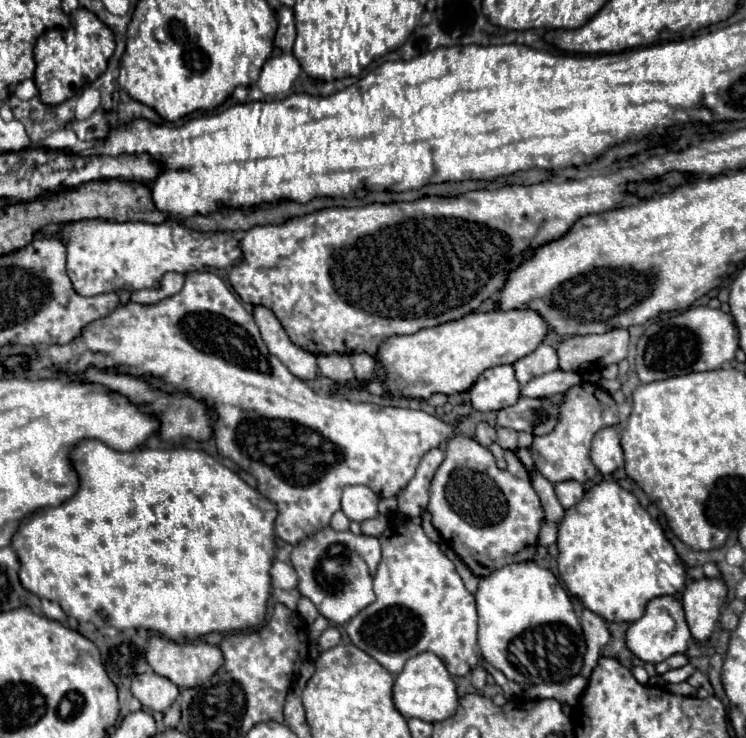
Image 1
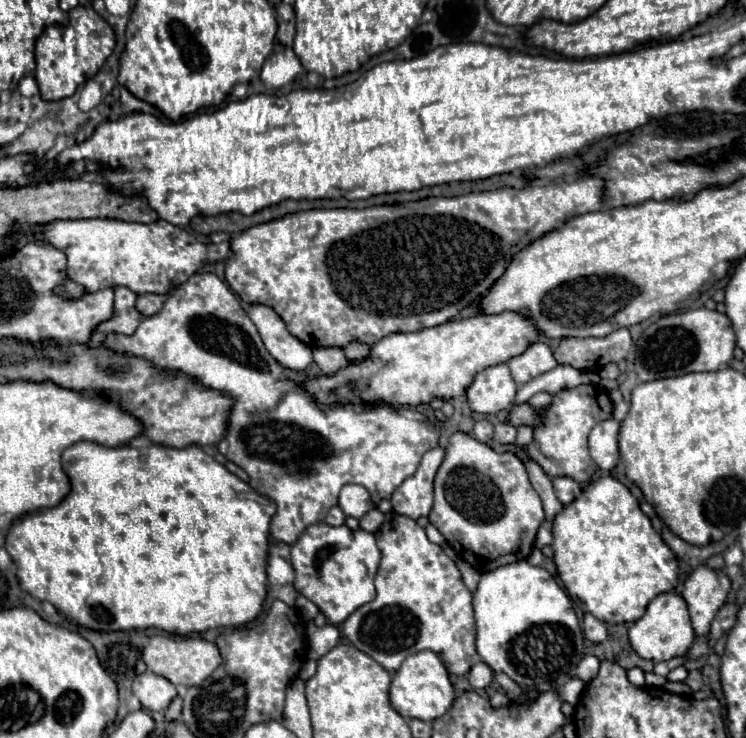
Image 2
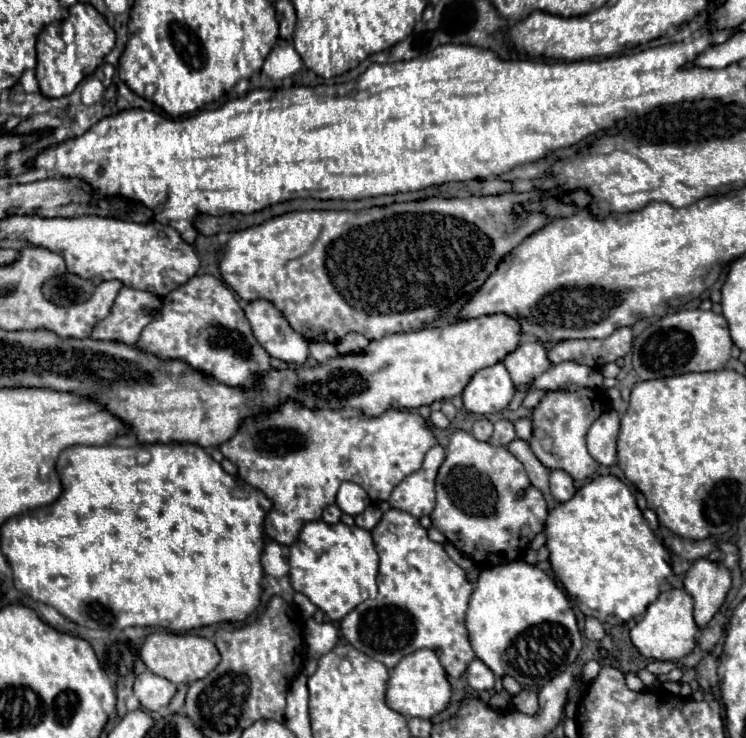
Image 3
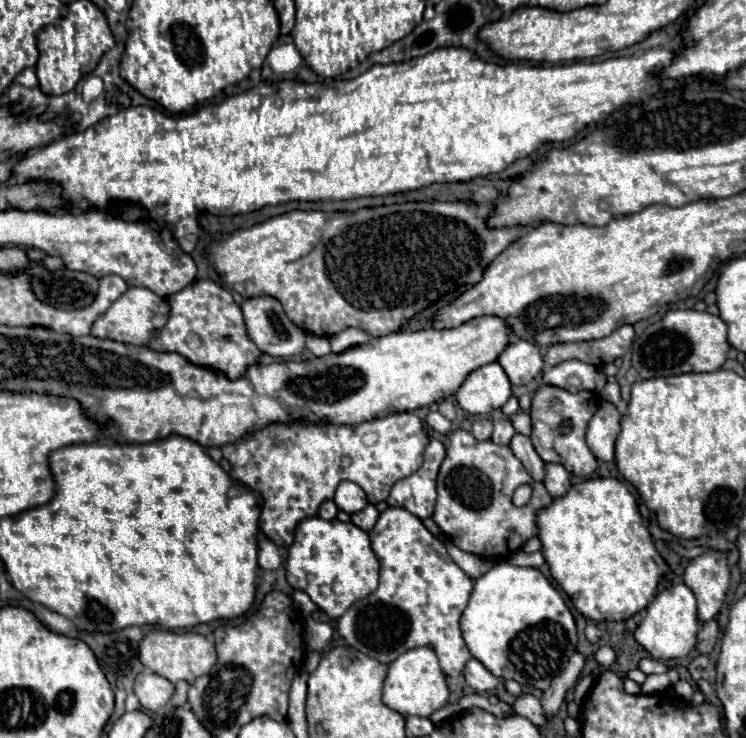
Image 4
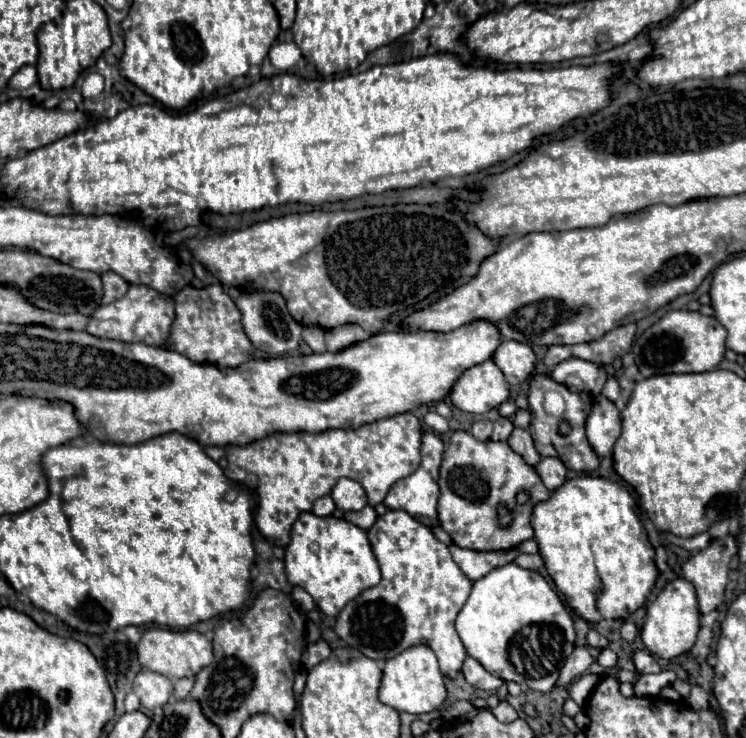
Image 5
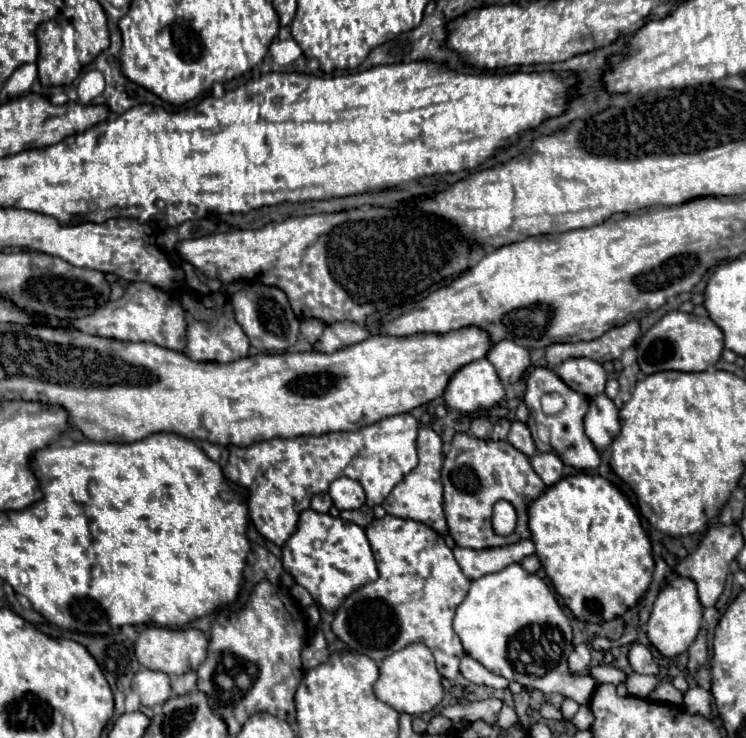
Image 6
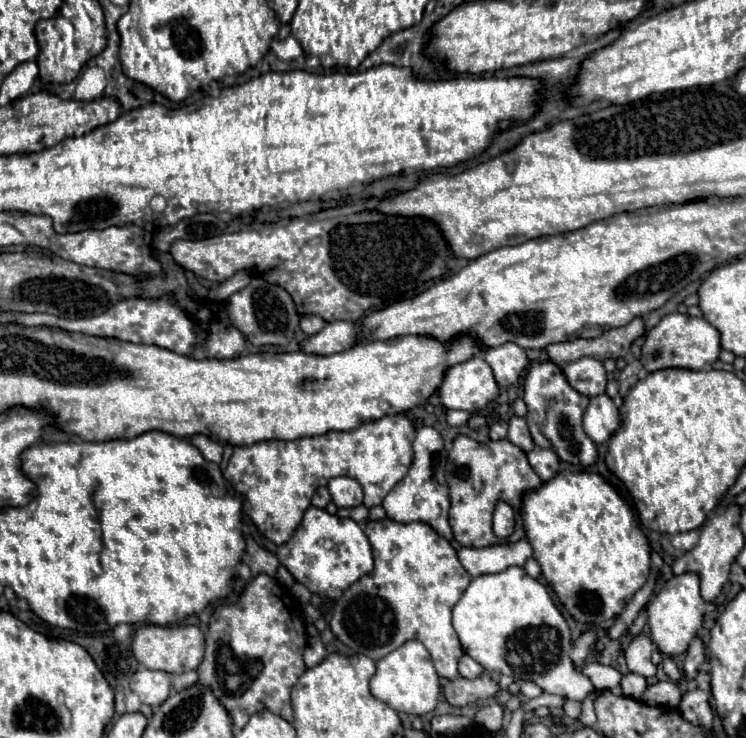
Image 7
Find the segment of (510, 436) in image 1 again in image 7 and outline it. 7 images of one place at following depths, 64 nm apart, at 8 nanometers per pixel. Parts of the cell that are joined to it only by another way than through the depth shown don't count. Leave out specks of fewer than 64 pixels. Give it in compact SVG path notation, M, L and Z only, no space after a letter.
M498 420L490 426L490 438L492 440L502 440L502 438L506 438L506 434L508 434L508 422Z

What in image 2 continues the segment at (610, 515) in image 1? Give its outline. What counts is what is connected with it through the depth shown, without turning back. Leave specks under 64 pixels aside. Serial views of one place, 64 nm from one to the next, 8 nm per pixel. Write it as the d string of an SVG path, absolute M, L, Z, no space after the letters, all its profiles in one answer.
M602 476L602 478L598 478L598 480L592 482L588 488L584 488L582 494L580 494L572 504L564 506L564 510L554 518L554 542L552 542L552 548L554 548L554 564L556 564L556 568L558 568L560 580L564 582L570 598L576 600L578 606L580 606L584 612L590 612L590 614L594 614L596 618L600 618L600 620L604 620L604 622L608 622L608 624L636 622L638 618L644 616L646 604L648 604L652 598L656 598L656 596L662 594L662 592L672 592L672 590L676 588L676 584L678 584L678 558L676 558L676 554L668 548L668 544L662 540L662 536L652 528L650 518L640 510L638 500L630 494L630 490L628 490L622 482L618 482L616 478L612 478L612 476Z

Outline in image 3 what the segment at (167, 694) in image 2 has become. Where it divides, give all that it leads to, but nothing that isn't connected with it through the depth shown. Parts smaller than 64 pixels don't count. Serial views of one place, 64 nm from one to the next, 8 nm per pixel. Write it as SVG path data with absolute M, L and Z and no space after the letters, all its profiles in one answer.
M146 670L140 676L136 676L134 694L146 710L154 712L170 704L172 696L176 694L176 686L170 680Z

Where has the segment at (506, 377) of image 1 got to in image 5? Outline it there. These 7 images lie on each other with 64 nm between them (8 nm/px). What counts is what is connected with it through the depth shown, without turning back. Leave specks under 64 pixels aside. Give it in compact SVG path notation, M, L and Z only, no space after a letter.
M492 360L468 368L450 392L452 404L472 414L486 414L506 402L508 396L508 382Z

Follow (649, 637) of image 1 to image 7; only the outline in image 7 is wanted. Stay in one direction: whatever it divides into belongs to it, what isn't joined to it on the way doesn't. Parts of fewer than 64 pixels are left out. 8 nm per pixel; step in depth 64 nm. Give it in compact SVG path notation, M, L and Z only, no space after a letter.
M692 572L674 576L664 584L664 588L656 594L654 602L648 608L648 626L652 642L666 656L676 656L686 652L692 638L698 634L704 618L704 600L700 596L700 578Z

